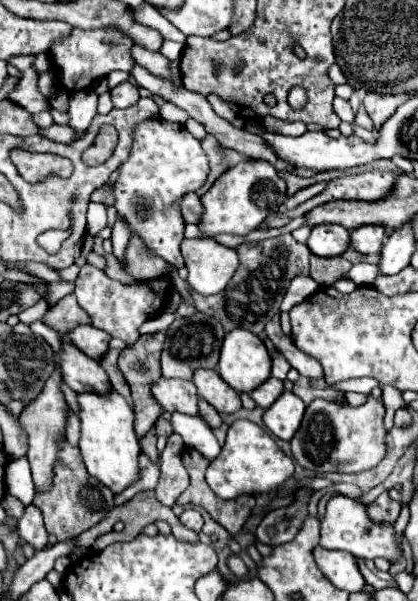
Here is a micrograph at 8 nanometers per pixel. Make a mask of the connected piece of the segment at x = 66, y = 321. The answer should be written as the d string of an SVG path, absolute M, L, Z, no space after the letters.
M71 293L47 309L47 313L43 315L43 323L57 333L65 333L77 325L89 323L89 315L79 307L75 295Z

